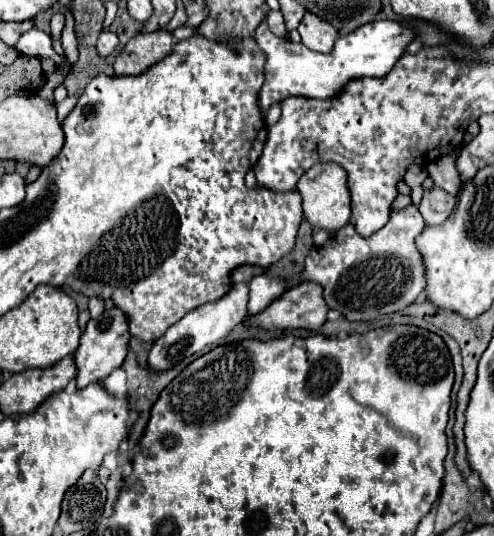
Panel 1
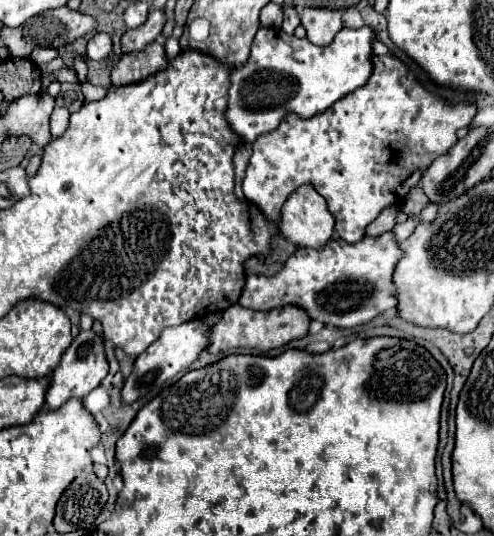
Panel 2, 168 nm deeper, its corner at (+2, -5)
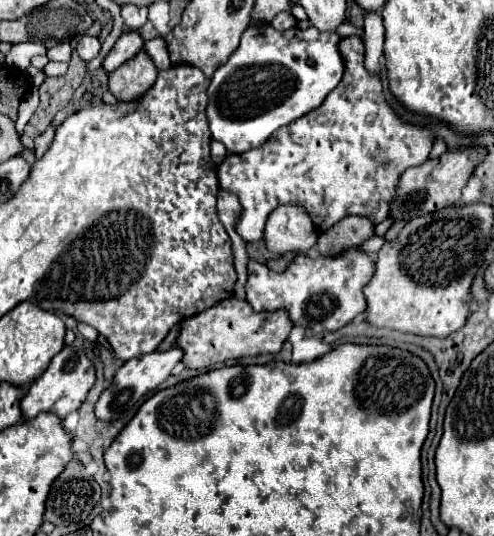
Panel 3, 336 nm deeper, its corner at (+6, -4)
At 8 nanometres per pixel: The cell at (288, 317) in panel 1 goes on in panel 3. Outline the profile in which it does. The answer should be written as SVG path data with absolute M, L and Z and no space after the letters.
M231 295L229 299L219 301L211 309L205 309L181 321L181 329L173 345L183 351L181 361L187 369L209 369L215 363L223 363L229 359L279 353L291 327L293 323L283 309L275 313L255 313L245 299L237 299L235 295Z

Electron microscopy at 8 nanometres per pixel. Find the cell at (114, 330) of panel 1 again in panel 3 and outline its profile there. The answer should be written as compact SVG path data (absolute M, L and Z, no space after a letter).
M65 347L53 357L49 367L33 381L29 391L21 397L21 417L23 421L33 419L41 411L55 413L59 419L65 419L71 411L77 411L85 401L91 385L95 383L95 367L87 359L85 351L79 347Z

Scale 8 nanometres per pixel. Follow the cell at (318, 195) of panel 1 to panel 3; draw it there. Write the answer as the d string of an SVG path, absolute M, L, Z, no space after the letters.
M281 205L273 211L265 223L263 231L265 247L271 253L283 255L289 251L305 253L317 243L317 231L307 213L301 213L297 205Z

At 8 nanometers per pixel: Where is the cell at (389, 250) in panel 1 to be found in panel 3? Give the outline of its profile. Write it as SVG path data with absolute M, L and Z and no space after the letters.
M357 247L347 249L339 257L319 255L311 259L309 255L297 255L283 273L275 273L267 265L249 259L245 299L255 311L285 309L293 325L309 329L321 323L327 331L337 331L365 311L363 287L369 283L369 277L373 277L373 261Z

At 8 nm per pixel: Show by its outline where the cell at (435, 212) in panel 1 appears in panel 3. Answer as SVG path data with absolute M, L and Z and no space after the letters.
M371 237L371 239L367 239L365 243L361 243L361 251L365 251L365 253L369 253L369 255L375 255L379 249L381 249L381 245L385 243L385 239L383 237Z

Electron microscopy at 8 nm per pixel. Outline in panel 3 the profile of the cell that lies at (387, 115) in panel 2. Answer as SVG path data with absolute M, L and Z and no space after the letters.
M357 35L343 37L339 41L339 53L345 61L343 79L325 97L319 109L305 113L305 117L299 117L297 121L293 121L293 125L285 125L285 129L277 129L277 133L273 133L273 137L269 137L269 141L265 141L261 149L227 155L219 165L217 169L219 187L239 197L241 213L237 217L235 229L245 241L259 241L263 237L263 227L269 213L279 205L287 205L287 203L295 203L303 207L313 219L317 231L321 233L331 229L337 221L341 221L347 215L367 217L373 225L377 225L389 215L389 205L401 173L409 167L427 161L433 145L431 131L425 127L403 123L391 111L391 107L383 99L379 75L367 73L363 65L363 57L365 57L363 39Z

